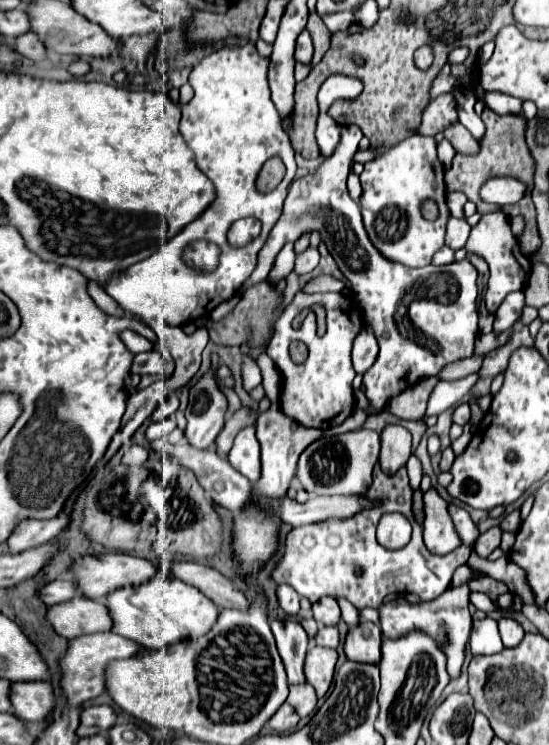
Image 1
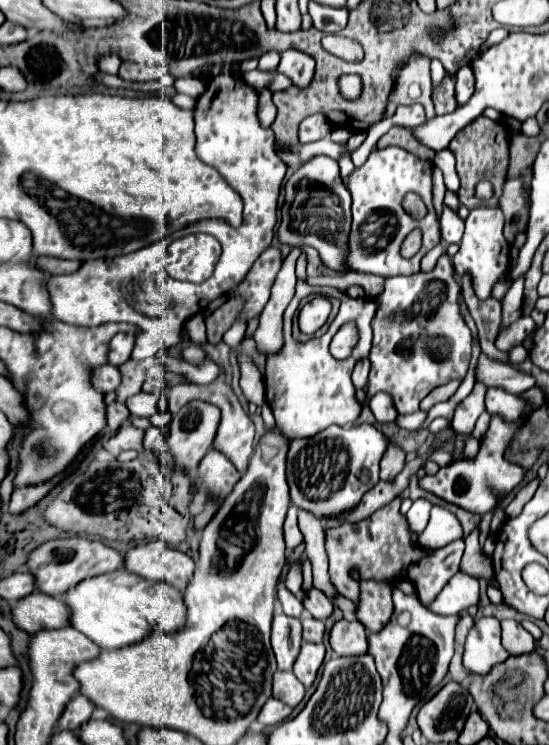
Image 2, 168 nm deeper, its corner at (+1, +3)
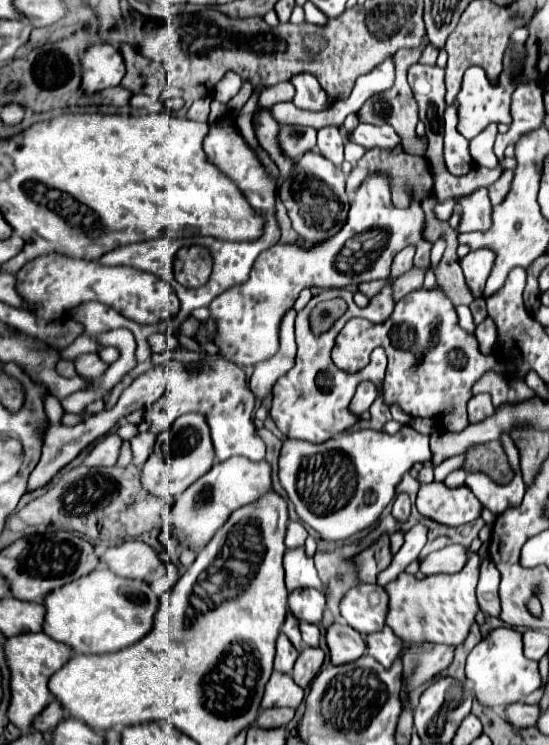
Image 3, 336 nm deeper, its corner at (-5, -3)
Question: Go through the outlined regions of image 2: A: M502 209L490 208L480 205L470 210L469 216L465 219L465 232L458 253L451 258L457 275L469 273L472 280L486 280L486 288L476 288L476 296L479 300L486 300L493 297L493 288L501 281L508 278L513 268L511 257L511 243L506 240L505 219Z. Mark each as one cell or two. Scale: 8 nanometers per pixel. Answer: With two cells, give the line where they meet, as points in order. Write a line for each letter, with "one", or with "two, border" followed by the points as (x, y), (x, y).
A: one

